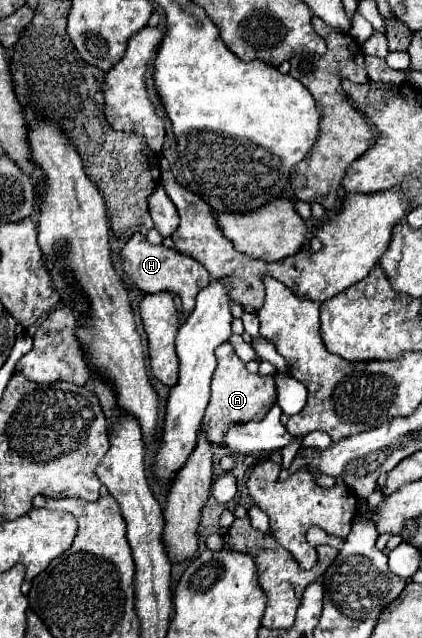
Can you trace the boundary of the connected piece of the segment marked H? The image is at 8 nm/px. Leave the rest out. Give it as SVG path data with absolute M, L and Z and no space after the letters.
M135 233L121 251L123 271L125 275L143 291L143 293L159 293L161 289L175 291L181 297L183 315L189 315L195 309L195 297L201 289L211 283L207 269L189 255L181 255L177 249L167 249L163 245L151 245L141 233Z

